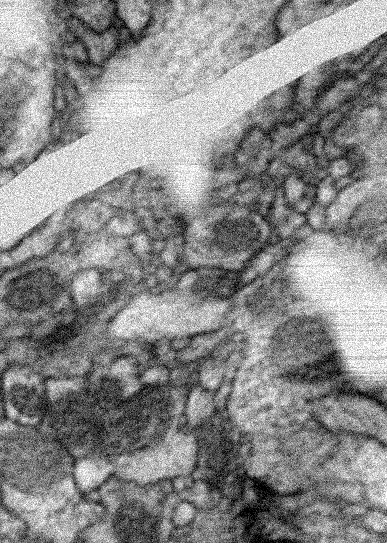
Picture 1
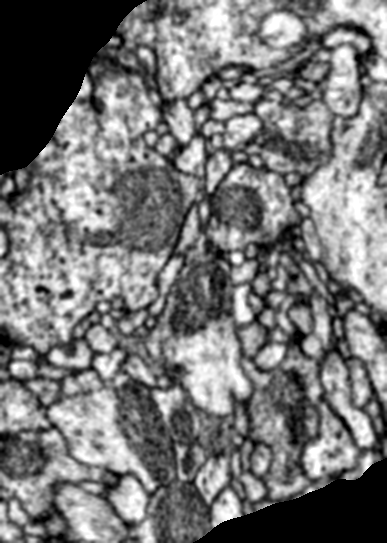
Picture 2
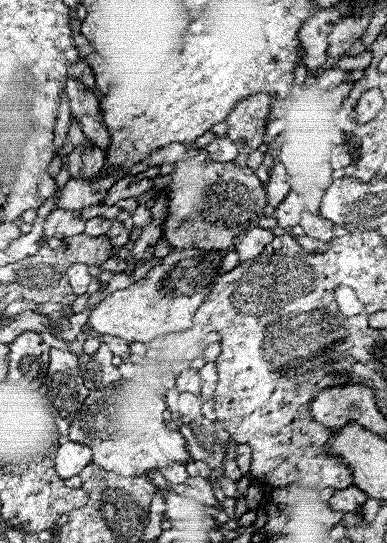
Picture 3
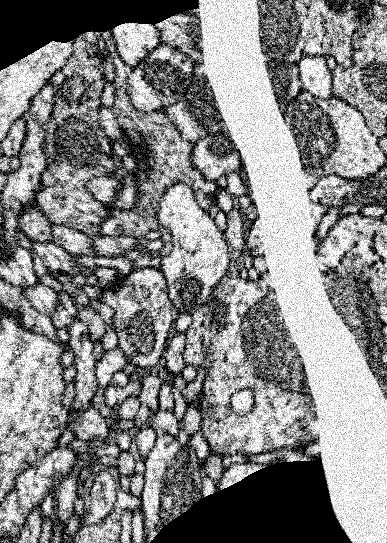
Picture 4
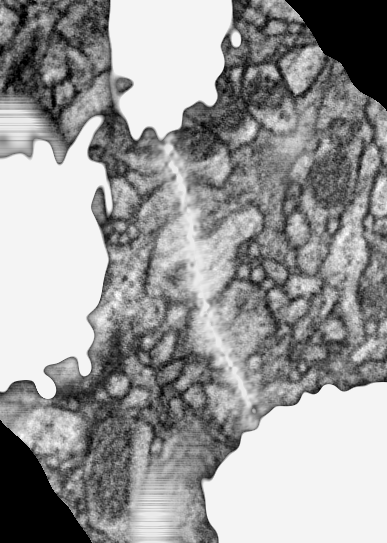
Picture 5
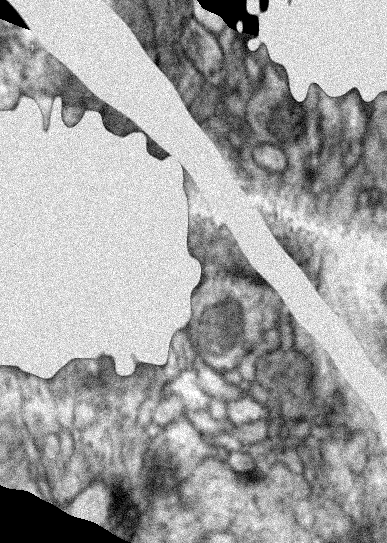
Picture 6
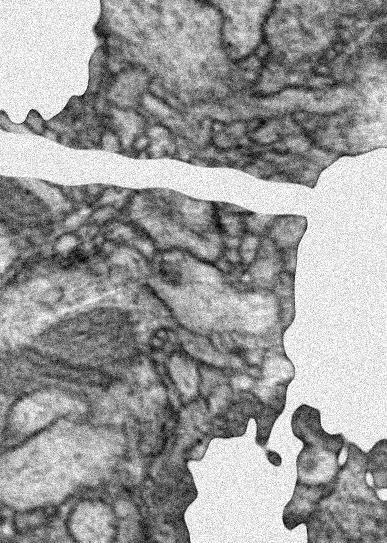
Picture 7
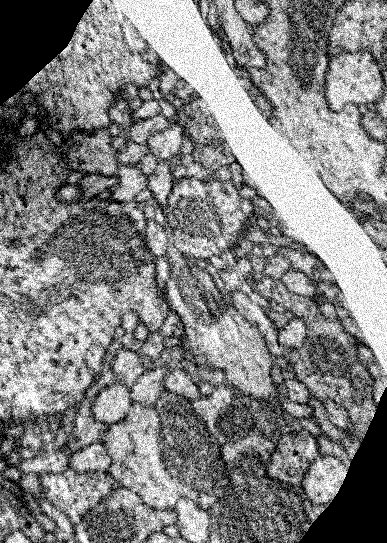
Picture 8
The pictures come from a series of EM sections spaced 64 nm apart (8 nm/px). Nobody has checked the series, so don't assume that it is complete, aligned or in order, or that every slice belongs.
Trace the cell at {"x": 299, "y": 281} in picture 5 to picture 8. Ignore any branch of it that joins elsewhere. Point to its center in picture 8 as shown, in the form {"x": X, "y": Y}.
{"x": 295, "y": 282}

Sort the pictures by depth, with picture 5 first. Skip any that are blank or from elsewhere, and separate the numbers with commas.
5, 7, 4, 1, 3, 6, 8, 2

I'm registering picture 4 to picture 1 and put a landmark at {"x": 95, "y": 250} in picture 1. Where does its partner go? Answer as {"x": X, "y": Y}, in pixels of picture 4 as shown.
{"x": 75, "y": 204}

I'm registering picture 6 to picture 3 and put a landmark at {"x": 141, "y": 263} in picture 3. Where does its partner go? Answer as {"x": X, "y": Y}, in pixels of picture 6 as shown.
{"x": 213, "y": 240}

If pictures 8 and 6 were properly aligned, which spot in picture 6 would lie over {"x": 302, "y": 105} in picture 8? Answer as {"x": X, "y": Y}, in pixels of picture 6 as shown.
{"x": 363, "y": 313}

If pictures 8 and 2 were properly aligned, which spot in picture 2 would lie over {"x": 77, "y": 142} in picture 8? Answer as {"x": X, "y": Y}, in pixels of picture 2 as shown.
{"x": 169, "y": 102}

